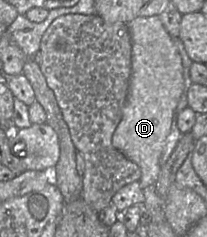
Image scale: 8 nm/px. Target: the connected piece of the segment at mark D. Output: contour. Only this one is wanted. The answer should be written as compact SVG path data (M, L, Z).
M159 16L136 17L127 23L131 36L131 75L122 118L112 136L112 145L141 169L142 190L155 185L160 157L173 131L173 115L183 93L182 57Z

